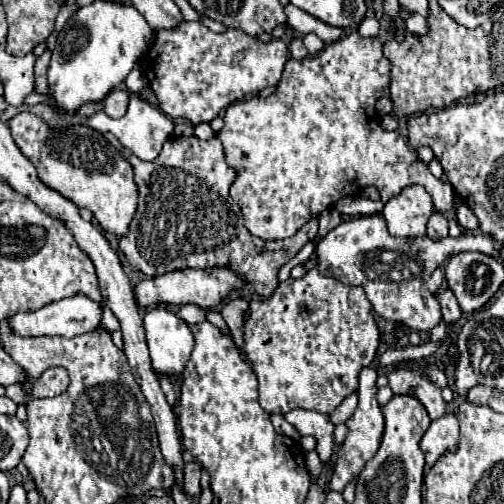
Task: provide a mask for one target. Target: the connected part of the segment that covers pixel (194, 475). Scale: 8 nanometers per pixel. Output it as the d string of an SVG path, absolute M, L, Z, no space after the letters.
M189 462L185 464L185 470L183 470L183 490L189 494L189 496L199 496L201 494L201 488L199 488L199 478L201 478L201 466L197 462Z

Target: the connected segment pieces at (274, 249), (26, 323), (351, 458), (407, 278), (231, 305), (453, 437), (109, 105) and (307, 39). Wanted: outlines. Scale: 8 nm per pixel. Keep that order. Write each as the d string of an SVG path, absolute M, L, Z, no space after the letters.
M107 134L107 140L125 158L129 156L139 186L139 206L127 236L119 238L119 248L131 266L139 268L149 278L183 268L229 266L241 280L253 284L259 296L267 298L279 284L279 268L317 234L319 222L311 218L291 238L261 240L253 236L243 224L239 206L229 196L235 170L225 162L223 146L217 136L209 140L199 140L197 136L169 136L161 154L151 162L139 160L123 148L113 134Z
M71 296L71 298L63 298L59 302L51 302L39 310L31 310L31 312L17 312L13 316L7 318L7 324L11 328L13 334L17 336L79 336L85 332L91 332L95 328L99 328L101 322L101 306L97 302L91 302L91 298L83 298L83 296Z
M363 368L359 374L359 404L355 414L345 422L349 428L349 434L345 438L345 442L341 444L339 452L337 452L337 462L335 462L335 470L333 470L333 478L331 478L331 490L335 492L343 492L343 488L355 480L359 476L359 472L363 470L363 466L377 454L379 444L381 444L381 436L383 436L383 414L381 408L377 404L377 372L373 368Z
M369 214L341 222L337 228L315 248L315 268L323 276L331 276L343 284L361 286L373 306L373 310L385 320L395 320L411 330L427 332L441 320L437 298L427 290L427 278L435 268L443 266L451 254L479 250L489 256L499 256L499 250L491 236L463 234L459 238L433 240L429 236L397 238L387 230L387 222L381 214Z
M237 296L237 298L231 298L227 300L223 306L221 306L221 316L225 318L227 326L231 328L231 336L233 336L233 342L235 346L241 350L243 346L243 338L241 338L241 318L247 310L249 302L245 296Z
M453 414L431 422L425 436L421 438L421 450L425 454L427 466L433 466L443 454L457 452L459 446L459 422Z
M113 90L105 100L103 100L103 112L111 118L121 118L127 112L129 104L129 94L125 90Z
M305 34L305 36L303 36L303 42L305 42L309 54L317 54L317 52L325 46L323 40L321 40L317 34Z

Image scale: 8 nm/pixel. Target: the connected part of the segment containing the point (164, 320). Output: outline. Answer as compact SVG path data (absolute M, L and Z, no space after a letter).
M153 308L143 316L151 368L157 376L181 374L193 350L193 334L177 314L167 308Z

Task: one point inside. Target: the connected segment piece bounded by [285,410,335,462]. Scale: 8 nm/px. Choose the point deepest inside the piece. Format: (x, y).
(309, 423)

